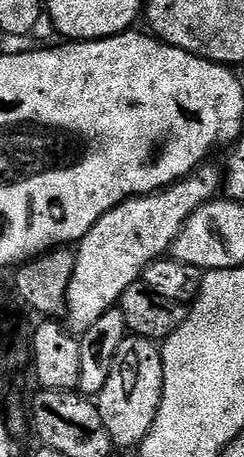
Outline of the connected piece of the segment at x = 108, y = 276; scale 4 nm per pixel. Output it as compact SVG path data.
M205 164L168 190L128 198L103 215L75 246L75 272L71 272L67 294L68 329L84 332L99 320L99 316L114 309L127 288L142 281L146 268L170 253L181 227L197 209L214 201L222 186L222 171L217 171L213 164Z

